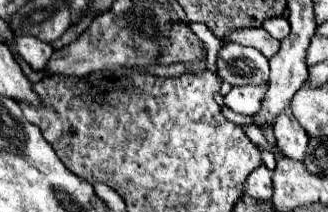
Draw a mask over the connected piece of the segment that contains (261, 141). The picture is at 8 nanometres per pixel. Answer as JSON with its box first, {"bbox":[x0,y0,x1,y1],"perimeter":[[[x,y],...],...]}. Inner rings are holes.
{"bbox":[242,125,283,158],"perimeter":[[[255,125],[242,126],[242,128],[253,143],[265,148],[265,150],[269,150],[269,152],[273,152],[275,158],[281,158],[281,156],[283,156],[277,146],[273,146],[273,144],[267,142],[262,129]]]}

